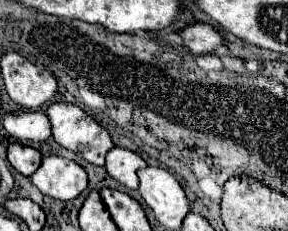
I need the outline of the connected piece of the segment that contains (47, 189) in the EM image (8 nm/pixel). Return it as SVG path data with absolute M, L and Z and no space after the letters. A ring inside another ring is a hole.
M43 157L41 167L29 177L47 197L59 201L75 199L87 187L87 173L81 165L65 157Z

